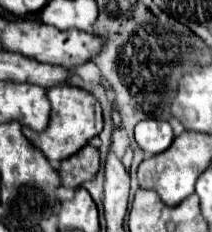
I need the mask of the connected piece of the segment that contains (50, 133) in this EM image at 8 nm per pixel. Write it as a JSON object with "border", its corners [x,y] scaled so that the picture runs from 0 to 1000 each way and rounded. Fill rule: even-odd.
{"border":[[[259,366],[222,392],[222,418],[241,435],[241,513],[231,513],[222,556],[184,573],[137,547],[108,547],[108,582],[127,599],[146,599],[146,616],[165,616],[165,634],[184,634],[231,694],[250,694],[250,685],[297,694],[297,685],[335,677],[344,659],[363,659],[420,599],[439,599],[448,582],[476,573],[486,496],[476,496],[476,461],[467,461],[458,427],[373,375]]]}

